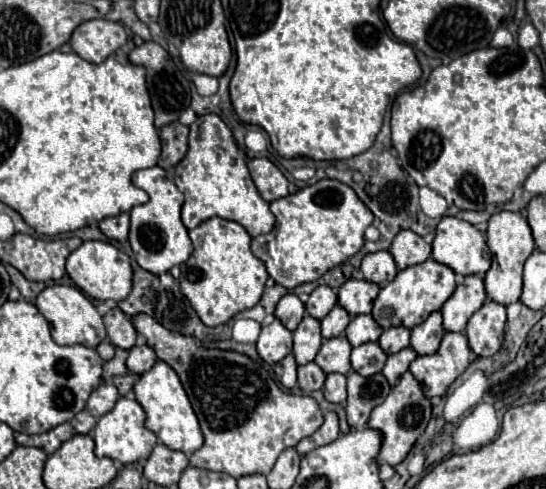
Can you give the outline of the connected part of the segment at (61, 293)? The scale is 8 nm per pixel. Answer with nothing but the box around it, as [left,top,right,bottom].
[36,286,106,348]

